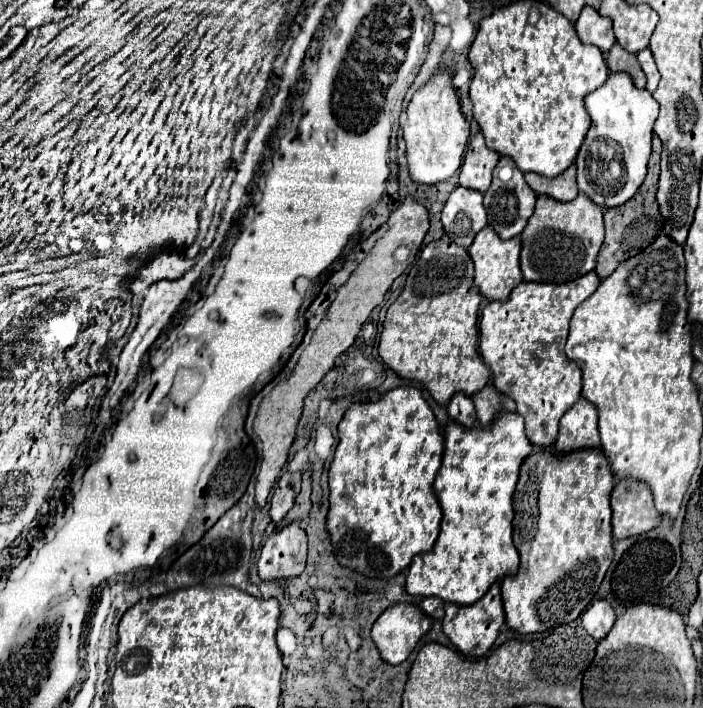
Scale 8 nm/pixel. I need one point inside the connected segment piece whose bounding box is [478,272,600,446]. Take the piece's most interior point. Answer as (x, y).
(522, 340)

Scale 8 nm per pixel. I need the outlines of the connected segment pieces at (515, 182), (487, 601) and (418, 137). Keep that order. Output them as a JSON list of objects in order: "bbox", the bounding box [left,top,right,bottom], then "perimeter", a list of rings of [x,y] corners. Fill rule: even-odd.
[{"bbox":[484,158,536,240],"perimeter":[[[500,158],[498,166],[494,168],[494,178],[492,178],[492,184],[490,188],[486,190],[484,194],[484,208],[488,212],[488,224],[500,234],[500,238],[508,240],[512,236],[518,236],[528,218],[534,214],[534,204],[536,204],[536,194],[532,192],[532,188],[526,184],[524,180],[524,172],[520,168],[516,168],[516,162],[512,162],[512,158]],[[504,166],[512,166],[512,178],[508,182],[502,182],[498,172],[504,168]]]},{"bbox":[442,580,504,656],"perimeter":[[[496,580],[490,590],[472,606],[452,606],[446,604],[446,616],[442,620],[444,634],[452,640],[452,644],[464,652],[466,656],[484,656],[490,652],[494,640],[498,638],[498,630],[504,624],[504,608],[500,598],[500,582]]]},{"bbox":[402,70,470,184],"perimeter":[[[438,70],[428,84],[424,84],[410,100],[406,108],[406,122],[402,126],[406,142],[406,158],[410,168],[410,178],[418,184],[438,184],[452,178],[460,166],[464,148],[470,136],[470,124],[460,112],[456,92],[452,88],[446,70]]]}]

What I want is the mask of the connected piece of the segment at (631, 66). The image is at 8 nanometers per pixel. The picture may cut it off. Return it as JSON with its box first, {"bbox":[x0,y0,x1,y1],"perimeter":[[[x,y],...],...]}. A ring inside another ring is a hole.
{"bbox":[606,44,646,88],"perimeter":[[[614,44],[612,50],[608,52],[606,60],[608,60],[608,68],[610,68],[612,72],[624,70],[624,72],[628,72],[628,74],[634,78],[634,82],[636,82],[638,88],[644,88],[644,86],[646,86],[646,74],[644,74],[644,70],[640,68],[640,62],[638,62],[636,54],[626,52],[620,44]]]}

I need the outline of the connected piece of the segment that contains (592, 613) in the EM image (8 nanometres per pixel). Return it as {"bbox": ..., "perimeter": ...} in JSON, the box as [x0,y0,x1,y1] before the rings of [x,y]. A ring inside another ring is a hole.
{"bbox":[582,600,616,640],"perimeter":[[[596,600],[584,614],[582,614],[582,628],[596,640],[602,640],[610,628],[614,626],[616,612],[606,600]]]}

